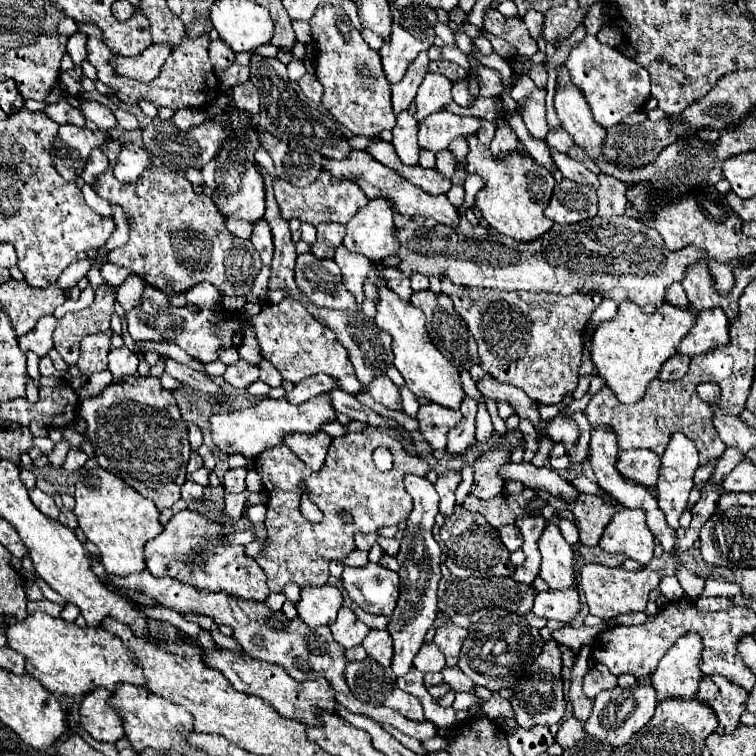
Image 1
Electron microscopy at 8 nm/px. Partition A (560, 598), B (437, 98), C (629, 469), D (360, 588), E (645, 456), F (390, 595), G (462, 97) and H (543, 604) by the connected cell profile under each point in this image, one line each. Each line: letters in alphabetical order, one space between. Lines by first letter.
A H
B
C E
D F
G

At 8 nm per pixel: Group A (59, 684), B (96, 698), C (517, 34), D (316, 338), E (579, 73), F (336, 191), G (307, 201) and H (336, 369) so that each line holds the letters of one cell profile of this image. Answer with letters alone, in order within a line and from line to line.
A
B
C
D H
E
F G

